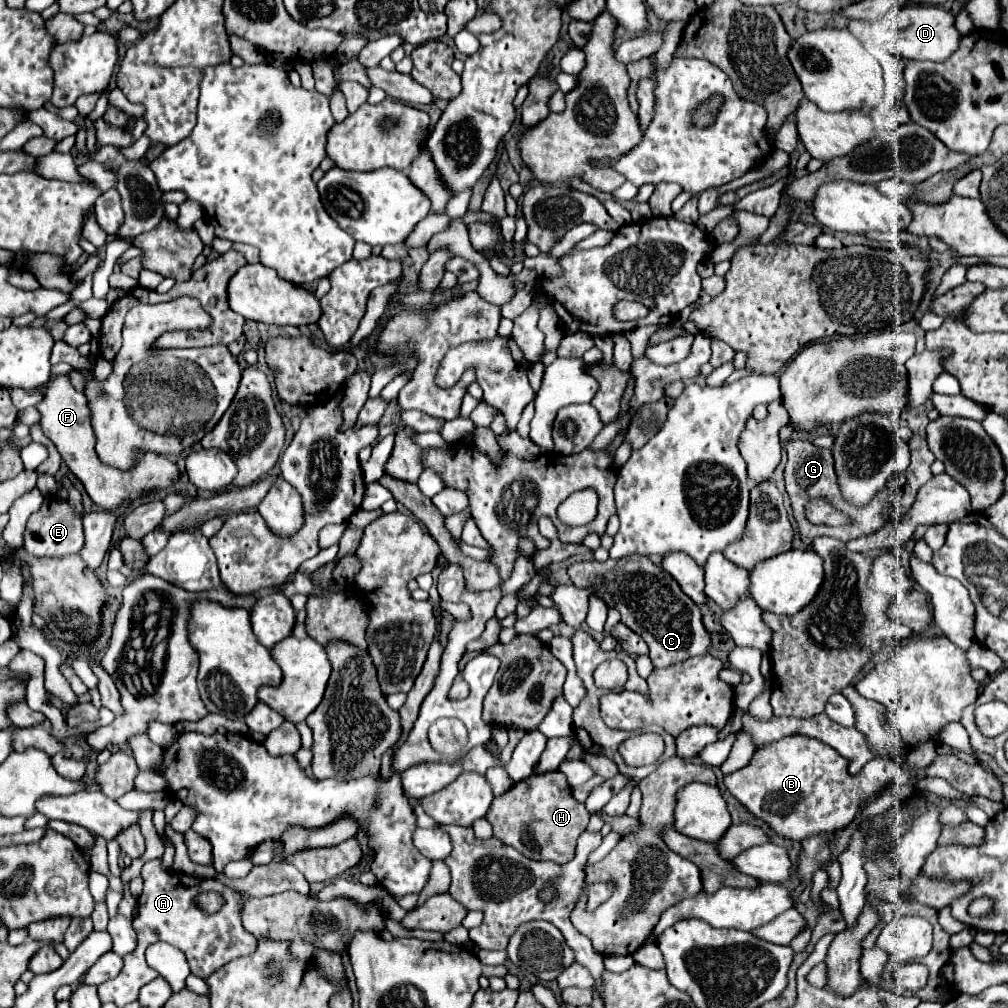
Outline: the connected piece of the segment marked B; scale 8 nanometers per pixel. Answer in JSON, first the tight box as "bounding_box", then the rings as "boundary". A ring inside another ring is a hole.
{"bounding_box":[724,736,900,842],"boundary":[[[784,736],[758,748],[748,766],[724,776],[724,784],[732,796],[754,816],[766,820],[772,830],[800,842],[812,834],[828,834],[848,826],[860,802],[876,794],[900,772],[896,762],[874,758],[860,774],[852,776],[848,772],[848,760],[832,750],[832,746],[810,736]]]}

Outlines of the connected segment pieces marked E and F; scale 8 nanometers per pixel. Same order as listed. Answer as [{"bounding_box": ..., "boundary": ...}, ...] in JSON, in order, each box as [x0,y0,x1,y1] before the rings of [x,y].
[{"bounding_box":[24,496,84,558],"boundary":[[[46,496],[40,510],[34,512],[28,518],[26,530],[24,530],[24,548],[28,554],[36,558],[48,558],[48,556],[66,556],[66,554],[78,554],[84,546],[84,530],[82,530],[82,516],[76,514],[76,510],[68,504],[68,498],[64,496]]]},{"bounding_box":[34,374,180,510],"boundary":[[[68,374],[52,376],[44,386],[42,402],[38,402],[34,408],[42,414],[42,420],[40,420],[42,432],[54,442],[66,466],[70,468],[70,472],[84,484],[92,502],[104,510],[114,510],[114,508],[120,508],[124,502],[134,502],[150,492],[166,490],[174,486],[180,478],[180,470],[176,462],[158,454],[144,454],[140,458],[140,464],[130,472],[122,472],[100,462],[98,454],[94,452],[96,436],[90,426],[90,408],[86,404],[86,396],[74,390]]]}]

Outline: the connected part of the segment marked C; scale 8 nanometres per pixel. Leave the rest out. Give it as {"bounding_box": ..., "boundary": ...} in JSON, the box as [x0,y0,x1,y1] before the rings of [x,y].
{"bounding_box":[608,554,712,668],"boundary":[[[636,554],[624,558],[624,600],[608,600],[608,606],[618,610],[622,622],[644,638],[656,668],[668,668],[690,656],[708,654],[712,648],[712,636],[700,620],[702,612],[696,602],[692,602],[692,598],[680,590],[678,582],[650,558]]]}

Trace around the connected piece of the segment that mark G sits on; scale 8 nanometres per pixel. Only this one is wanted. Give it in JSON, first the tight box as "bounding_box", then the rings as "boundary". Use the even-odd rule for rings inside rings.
{"bounding_box":[784,440,876,544],"boundary":[[[788,440],[786,442],[786,454],[788,454],[788,462],[786,462],[786,468],[784,468],[784,480],[786,480],[786,492],[790,496],[790,502],[792,502],[792,510],[794,510],[794,518],[798,522],[798,530],[800,530],[800,538],[802,542],[810,544],[816,536],[832,536],[832,538],[838,538],[842,542],[846,540],[852,540],[852,538],[858,538],[870,530],[876,530],[876,528],[866,528],[868,524],[876,524],[876,516],[874,520],[868,518],[868,510],[862,506],[862,508],[856,508],[852,506],[850,502],[844,500],[844,496],[840,494],[840,488],[838,488],[838,478],[836,478],[836,470],[834,470],[834,458],[832,458],[832,450],[828,448],[816,448],[812,442],[808,440]],[[820,494],[826,494],[828,500],[832,504],[836,504],[842,512],[846,512],[854,524],[850,526],[838,526],[838,528],[830,528],[830,526],[814,526],[806,514],[804,514],[804,504],[814,498],[814,496],[820,496]]]}

